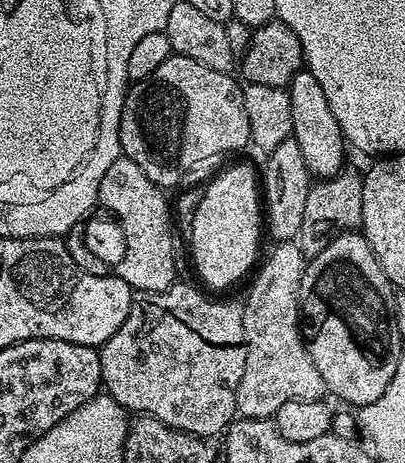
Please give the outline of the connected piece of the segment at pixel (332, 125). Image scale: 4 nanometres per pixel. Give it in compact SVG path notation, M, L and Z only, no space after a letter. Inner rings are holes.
M305 68L292 77L286 89L290 96L292 137L302 148L302 160L306 160L308 173L316 180L331 178L345 165L346 143L338 120L334 120L334 112L330 112L330 104L322 92L322 87L318 85L315 76Z

